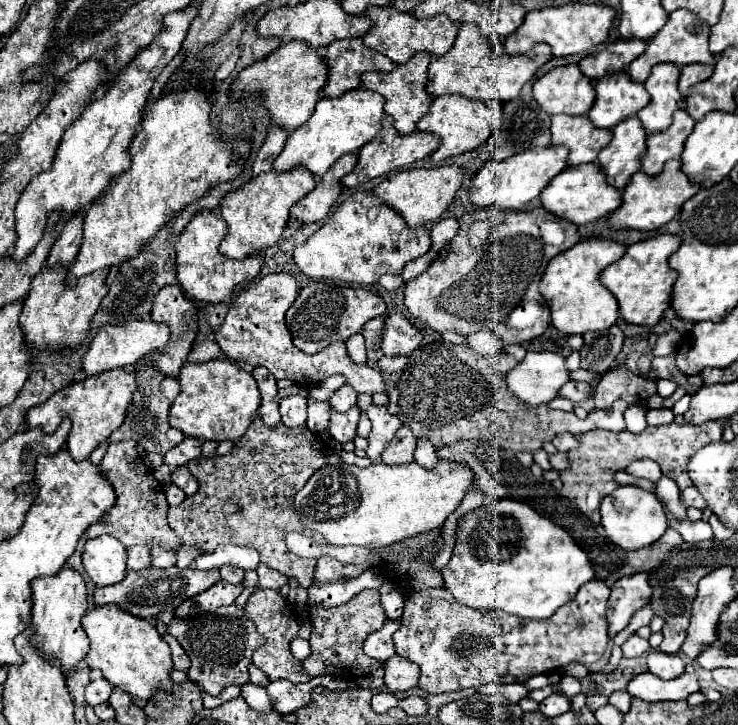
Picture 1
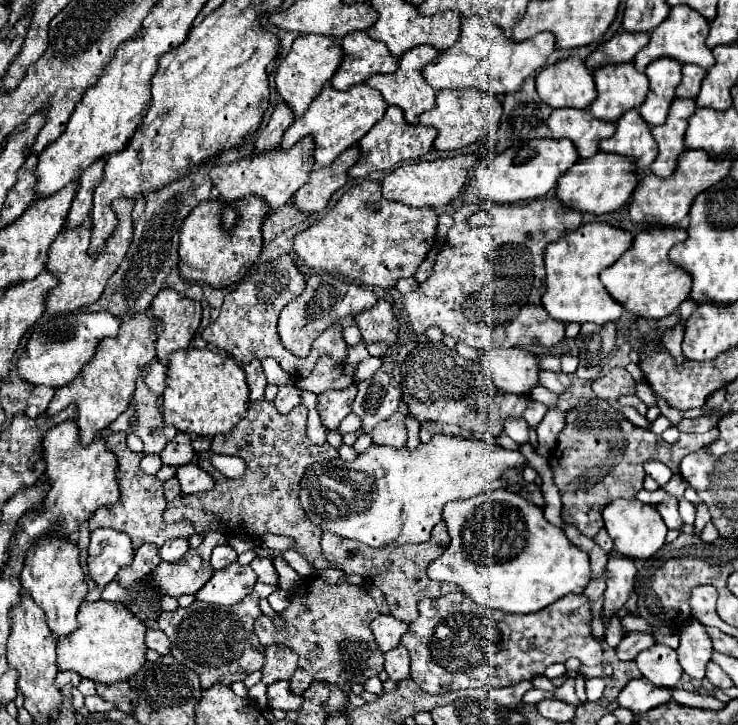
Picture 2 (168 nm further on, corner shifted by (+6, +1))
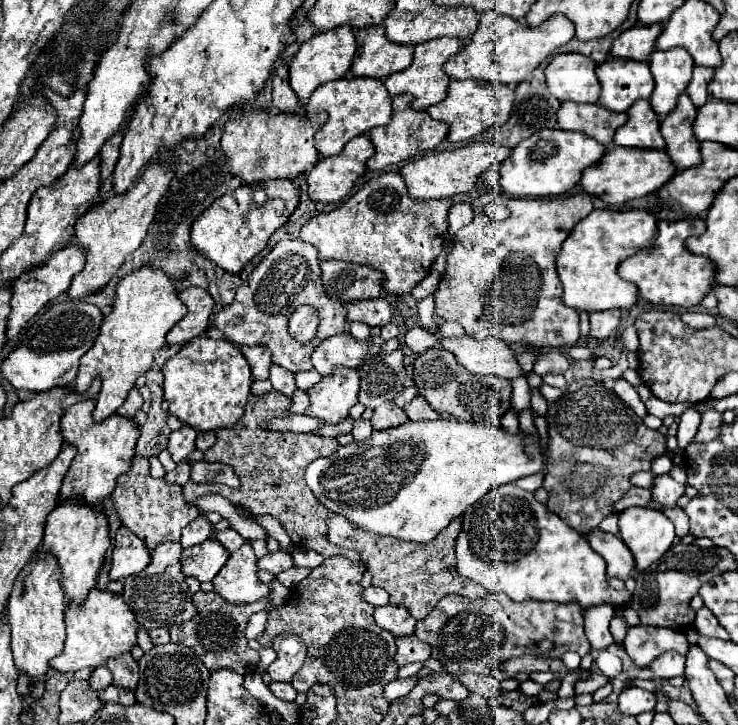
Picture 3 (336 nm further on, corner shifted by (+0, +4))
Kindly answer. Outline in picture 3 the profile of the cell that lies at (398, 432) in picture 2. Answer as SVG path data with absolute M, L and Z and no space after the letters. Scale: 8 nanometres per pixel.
M384 402L382 406L378 406L378 408L374 410L374 416L370 418L370 422L372 422L374 430L384 430L384 428L394 428L394 426L398 426L398 424L408 422L408 416L406 416L406 412L404 412L400 406L396 406L394 402Z

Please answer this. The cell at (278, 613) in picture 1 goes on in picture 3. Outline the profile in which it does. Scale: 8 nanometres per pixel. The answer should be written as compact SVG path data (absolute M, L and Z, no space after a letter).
M274 642L272 648L278 652L278 658L268 666L268 674L272 680L290 682L292 676L300 670L306 660L306 644L304 642Z

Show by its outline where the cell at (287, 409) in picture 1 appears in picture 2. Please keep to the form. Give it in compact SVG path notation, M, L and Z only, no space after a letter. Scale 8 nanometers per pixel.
M282 385L278 387L278 395L274 399L274 405L278 409L280 415L286 415L290 413L296 405L300 405L300 391L294 387L294 385Z

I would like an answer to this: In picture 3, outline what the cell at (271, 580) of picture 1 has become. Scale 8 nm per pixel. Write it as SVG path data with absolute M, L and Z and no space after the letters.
M284 550L270 552L270 554L266 554L264 558L258 560L258 568L268 570L268 572L272 572L274 576L278 576L280 572L284 572L284 570L288 570L288 568L292 568L292 566L294 566L294 560L292 560L292 556L290 556L288 552L284 552Z

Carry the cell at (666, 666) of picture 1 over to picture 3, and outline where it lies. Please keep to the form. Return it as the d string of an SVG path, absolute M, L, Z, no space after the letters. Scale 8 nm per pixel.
M672 652L662 654L660 658L656 658L656 662L652 662L650 670L656 674L656 678L670 680L684 672L684 658L680 658L680 654L672 654Z

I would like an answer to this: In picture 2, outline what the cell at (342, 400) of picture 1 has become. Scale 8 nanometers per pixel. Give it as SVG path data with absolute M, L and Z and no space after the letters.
M322 357L318 365L314 367L314 373L310 377L300 379L296 383L298 389L302 391L312 391L316 395L322 395L324 391L334 391L334 389L346 389L352 385L352 377L346 377L342 371L342 365L334 365L330 357Z

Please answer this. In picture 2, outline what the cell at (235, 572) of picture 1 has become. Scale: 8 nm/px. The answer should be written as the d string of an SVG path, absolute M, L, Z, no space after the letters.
M218 545L214 547L212 551L212 559L210 559L210 565L212 569L226 569L230 563L236 561L236 551L230 549L230 545Z

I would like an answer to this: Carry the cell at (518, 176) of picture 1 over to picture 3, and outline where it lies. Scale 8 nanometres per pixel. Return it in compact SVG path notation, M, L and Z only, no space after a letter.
M540 130L532 138L522 140L508 160L502 162L502 186L514 198L558 196L570 192L586 168L596 166L606 154L606 146L584 134L566 130Z

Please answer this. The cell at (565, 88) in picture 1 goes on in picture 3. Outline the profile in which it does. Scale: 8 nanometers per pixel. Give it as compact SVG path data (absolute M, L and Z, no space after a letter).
M556 54L552 62L546 66L546 82L552 96L560 102L596 103L600 96L600 82L596 76L596 64L582 54Z

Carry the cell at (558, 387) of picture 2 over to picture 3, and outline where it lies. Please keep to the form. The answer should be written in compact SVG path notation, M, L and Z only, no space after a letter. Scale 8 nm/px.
M554 348L546 354L538 354L538 358L534 362L534 372L540 374L540 376L544 376L544 374L564 374L566 368L568 368L568 360L558 348Z

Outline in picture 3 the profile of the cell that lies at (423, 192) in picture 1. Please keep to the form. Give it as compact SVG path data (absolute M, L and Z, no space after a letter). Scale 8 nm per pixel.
M474 142L458 150L450 152L436 152L430 156L420 156L416 160L410 160L400 174L404 176L404 182L408 186L408 194L418 200L430 200L430 198L452 198L456 194L466 194L476 188L478 178L486 168L492 164L504 162L512 154L510 148L504 148L500 144L492 142Z

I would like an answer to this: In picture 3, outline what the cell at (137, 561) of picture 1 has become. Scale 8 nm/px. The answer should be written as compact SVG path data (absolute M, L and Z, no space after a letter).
M164 542L152 552L152 560L148 568L144 568L140 574L128 576L124 580L124 602L134 612L138 624L146 630L152 628L170 628L172 624L180 624L186 620L192 620L198 610L192 604L192 594L186 584L186 576L182 574L180 566L182 558L182 546L180 542Z

